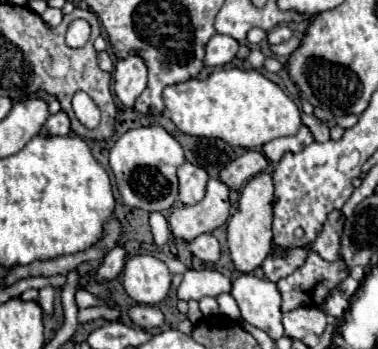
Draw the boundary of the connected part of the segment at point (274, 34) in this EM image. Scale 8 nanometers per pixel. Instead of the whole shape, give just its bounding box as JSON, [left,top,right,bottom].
[268,25,294,45]

